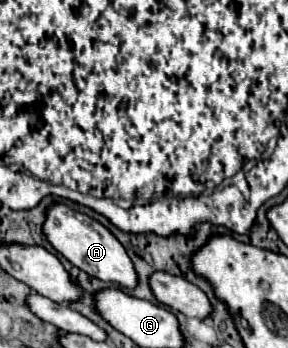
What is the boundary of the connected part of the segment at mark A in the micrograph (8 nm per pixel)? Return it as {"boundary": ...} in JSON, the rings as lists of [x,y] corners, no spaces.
{"boundary":[[[51,203],[45,209],[45,221],[43,221],[43,235],[53,245],[57,253],[61,253],[65,259],[69,259],[75,267],[81,271],[101,279],[101,281],[113,281],[127,289],[133,289],[137,283],[137,273],[133,269],[133,263],[123,249],[123,245],[113,237],[113,233],[103,227],[99,221],[91,219],[89,215],[83,215],[63,203]]]}

